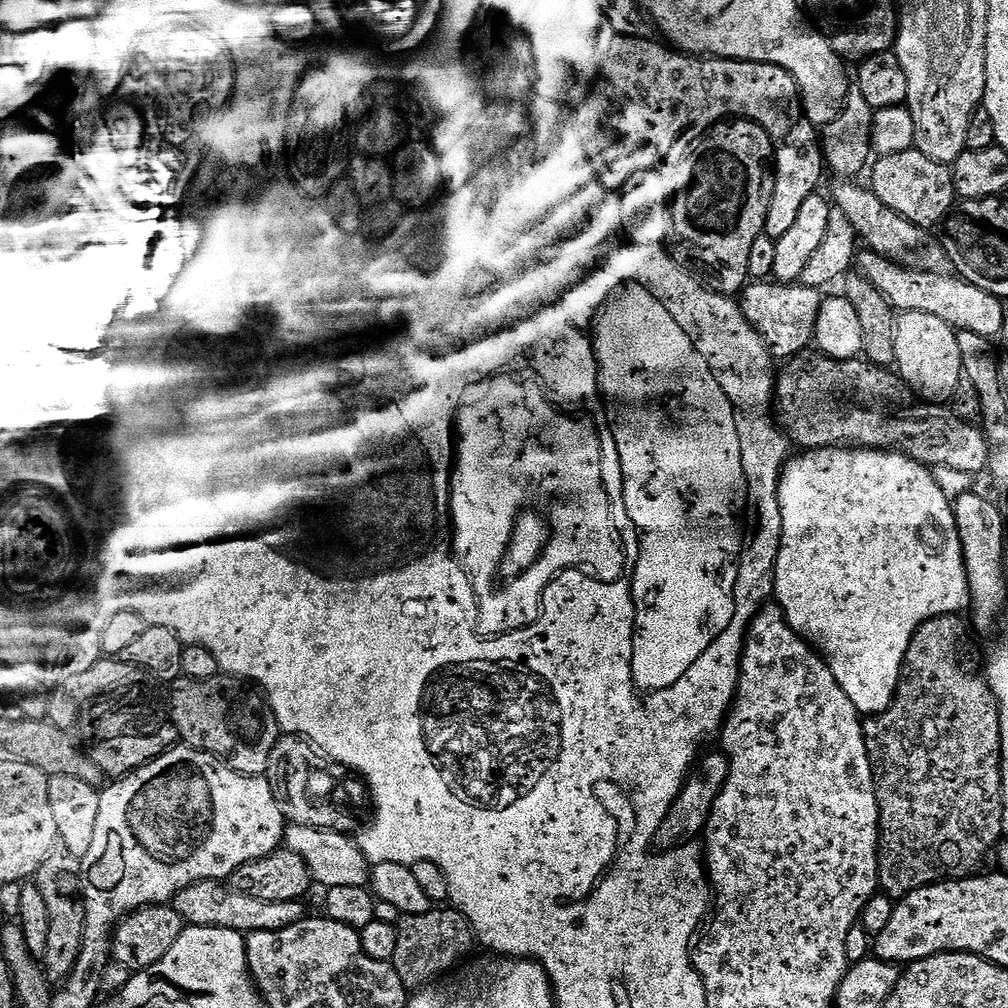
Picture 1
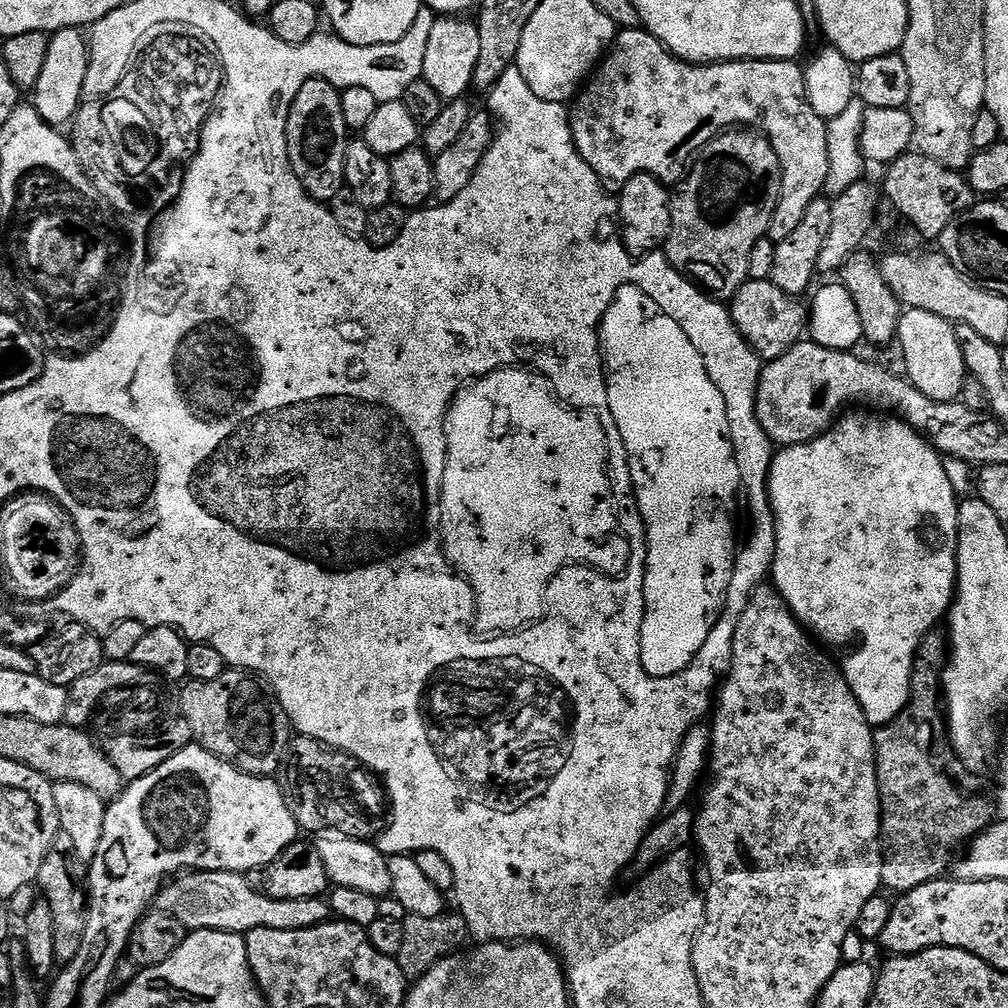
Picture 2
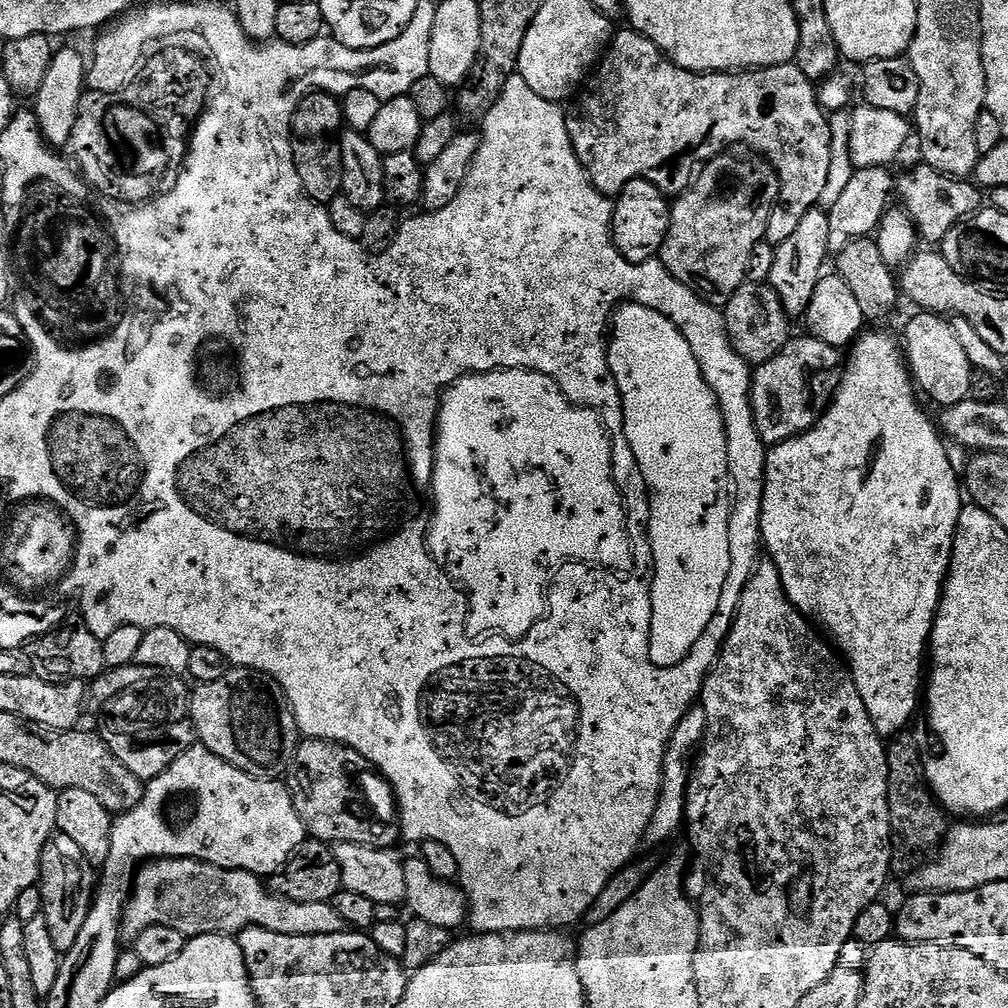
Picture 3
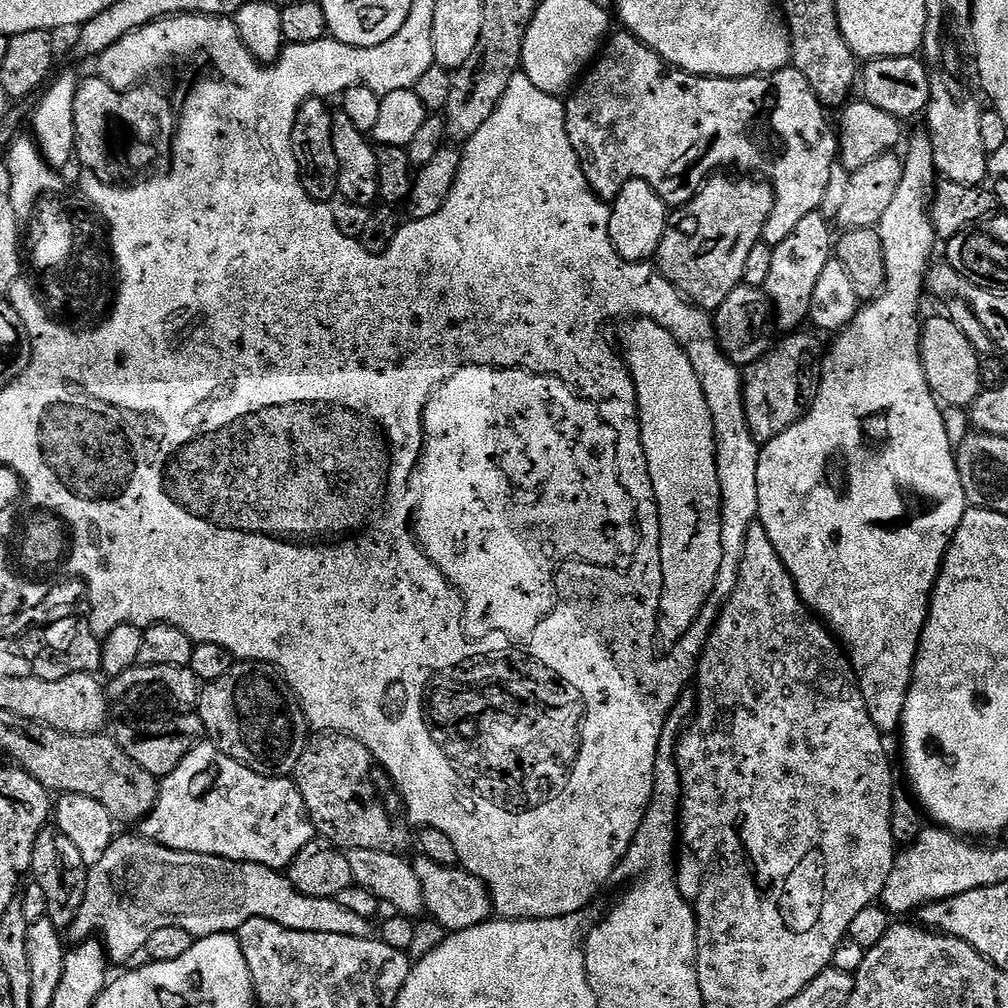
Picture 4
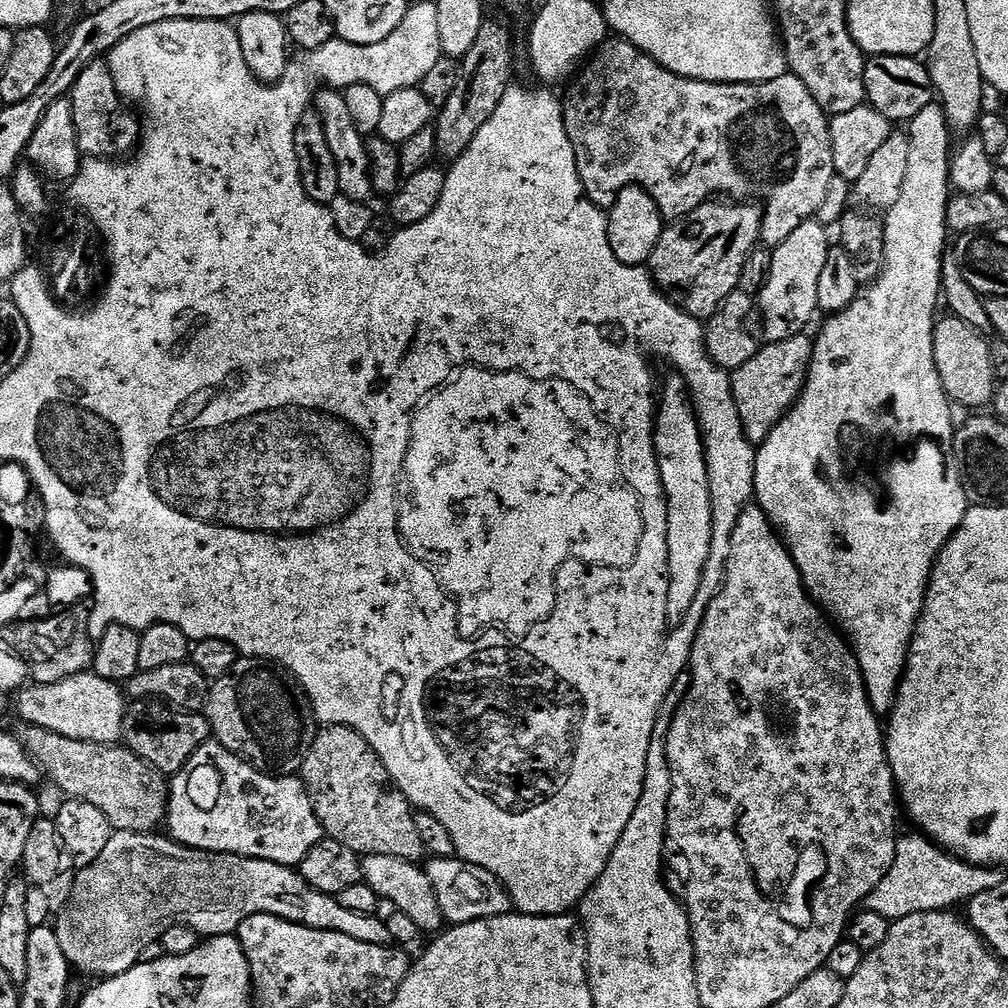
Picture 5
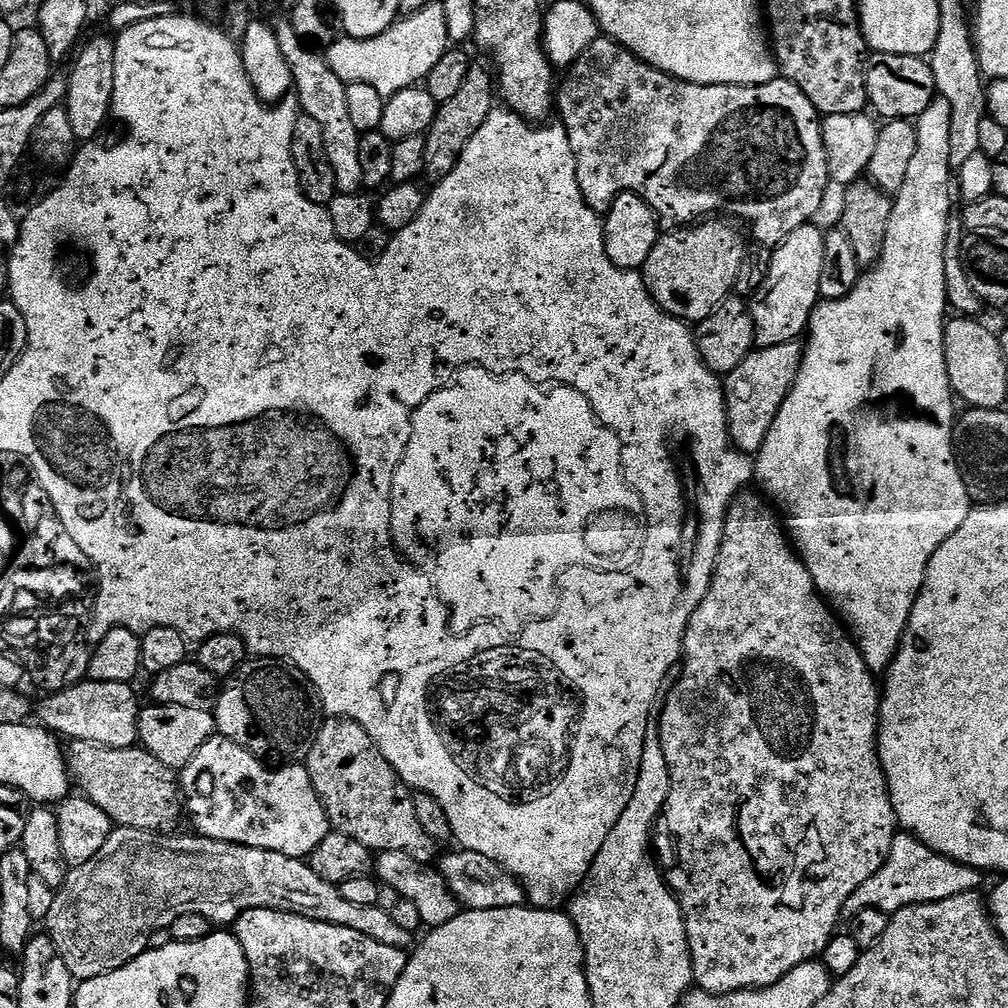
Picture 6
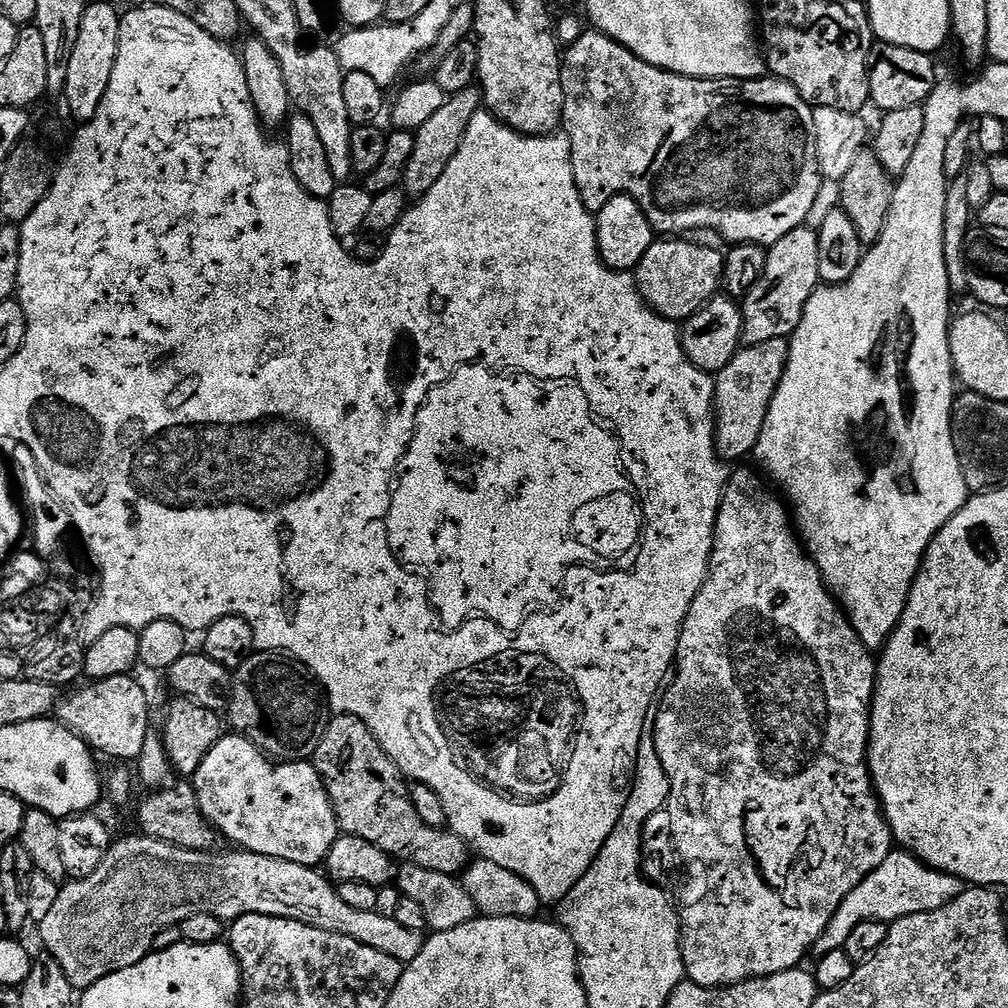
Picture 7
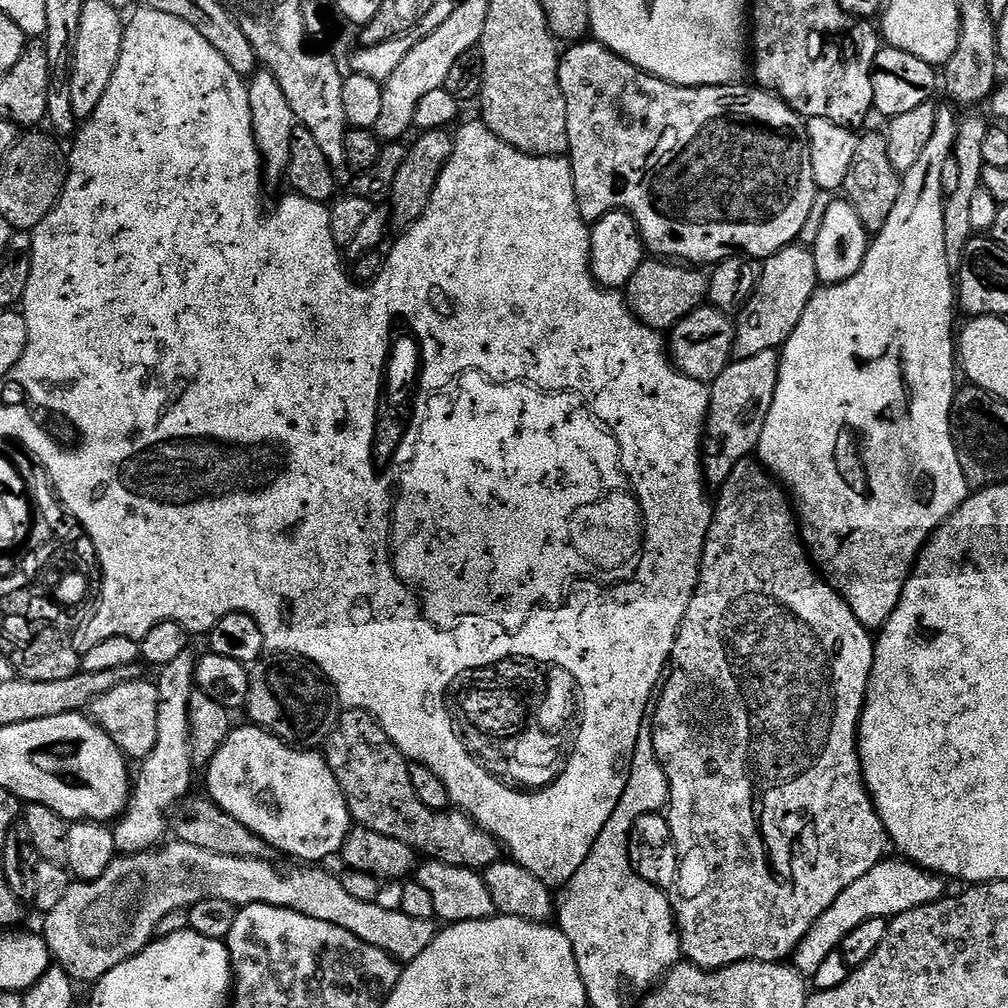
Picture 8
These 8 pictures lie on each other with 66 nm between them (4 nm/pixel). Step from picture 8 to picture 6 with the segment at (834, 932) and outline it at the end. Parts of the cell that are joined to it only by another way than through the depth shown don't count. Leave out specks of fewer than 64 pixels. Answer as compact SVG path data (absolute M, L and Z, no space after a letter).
M897 835L887 862L874 877L875 911L880 914L893 914L892 912L900 912L903 908L912 908L915 904L940 904L943 900L964 896L972 888L972 876L974 877L973 869L931 852L915 836Z

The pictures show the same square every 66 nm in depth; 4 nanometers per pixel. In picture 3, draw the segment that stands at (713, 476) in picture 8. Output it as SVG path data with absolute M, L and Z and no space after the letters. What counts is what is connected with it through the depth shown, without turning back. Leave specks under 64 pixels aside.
M803 334L797 340L796 337L789 339L788 345L774 354L774 358L755 365L752 373L752 417L756 432L765 445L775 446L801 436L816 424L818 413L830 403L834 377L841 368L841 349L809 334Z

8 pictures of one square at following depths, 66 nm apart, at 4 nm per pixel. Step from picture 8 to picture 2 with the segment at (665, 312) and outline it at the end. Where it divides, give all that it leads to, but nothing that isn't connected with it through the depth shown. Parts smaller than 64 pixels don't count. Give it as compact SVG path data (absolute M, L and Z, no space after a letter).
M729 130L715 136L700 149L699 160L700 164L693 163L687 169L684 179L672 196L672 225L662 251L670 263L697 288L704 289L714 300L728 302L749 280L750 250L754 250L754 242L768 236L774 210L780 201L780 159L767 136L759 131Z

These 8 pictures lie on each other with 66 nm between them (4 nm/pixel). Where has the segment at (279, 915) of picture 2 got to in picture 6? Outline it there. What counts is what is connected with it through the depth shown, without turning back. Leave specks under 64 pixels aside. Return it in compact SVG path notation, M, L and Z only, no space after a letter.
M132 838L120 846L115 846L90 869L79 873L59 891L54 906L46 921L60 956L66 963L73 981L84 983L106 973L117 972L144 955L153 947L152 939L159 932L167 933L178 918L201 916L212 926L232 926L240 917L259 908L269 908L279 912L292 912L295 916L305 916L318 922L334 926L346 926L382 942L382 946L392 946L408 950L413 947L413 933L402 930L394 922L391 912L379 906L367 908L354 906L342 898L337 885L318 878L311 863L295 860L286 854L267 852L257 848L247 848L241 844L228 844L224 840L197 839L196 852L184 848L171 848L160 838Z

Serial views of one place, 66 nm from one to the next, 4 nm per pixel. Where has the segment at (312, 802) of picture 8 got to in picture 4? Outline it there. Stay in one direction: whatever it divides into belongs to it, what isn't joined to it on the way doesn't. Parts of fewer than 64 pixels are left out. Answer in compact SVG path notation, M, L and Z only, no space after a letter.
M198 742L194 745L190 754L186 754L180 765L171 774L163 777L159 785L160 793L156 805L152 808L152 813L142 821L142 836L143 839L152 840L170 850L190 854L214 854L218 858L284 870L302 849L313 843L312 820L308 817L295 779L269 778L258 774L234 758L222 754L222 750L218 750L211 742Z

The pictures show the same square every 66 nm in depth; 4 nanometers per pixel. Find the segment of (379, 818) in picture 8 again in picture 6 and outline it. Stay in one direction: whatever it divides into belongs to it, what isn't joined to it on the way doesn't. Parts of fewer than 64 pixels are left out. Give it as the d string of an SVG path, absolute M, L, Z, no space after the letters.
M339 718L325 719L308 755L306 767L314 782L314 790L328 815L328 823L339 835L354 842L362 842L362 846L374 854L397 852L413 864L435 865L438 845L434 838L430 838L430 834L426 834L426 830L422 830L422 822L418 822L418 814L414 814L413 789L405 784L394 766L386 762L382 750L378 750L370 734L366 734L358 722Z

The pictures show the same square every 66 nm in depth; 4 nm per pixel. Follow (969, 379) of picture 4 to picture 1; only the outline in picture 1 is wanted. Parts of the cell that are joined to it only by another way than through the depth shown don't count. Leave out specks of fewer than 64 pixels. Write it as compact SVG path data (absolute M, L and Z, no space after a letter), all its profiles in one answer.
M901 312L894 334L895 371L901 380L925 402L948 402L956 395L964 375L962 353L958 351L957 331L934 314Z

